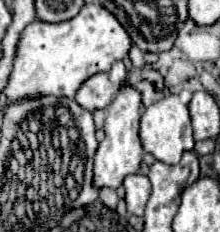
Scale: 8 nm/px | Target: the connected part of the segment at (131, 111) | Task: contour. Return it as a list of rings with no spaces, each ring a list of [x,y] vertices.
[[[121,86],[115,100],[105,110],[105,140],[99,142],[95,152],[95,168],[93,168],[93,186],[95,188],[111,188],[117,190],[125,176],[137,174],[143,158],[143,146],[139,140],[139,118],[141,118],[141,94],[129,86]]]

